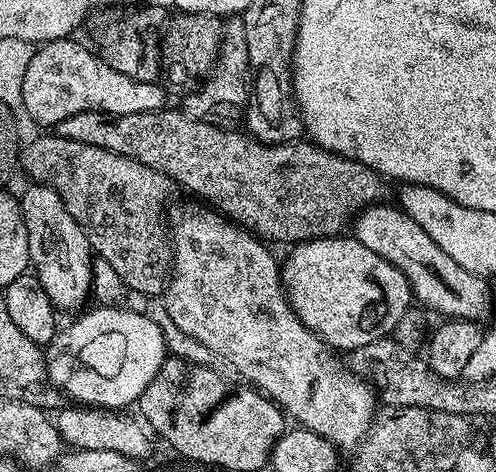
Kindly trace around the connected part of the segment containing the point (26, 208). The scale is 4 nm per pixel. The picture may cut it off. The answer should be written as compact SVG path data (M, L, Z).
M29 184L25 195L20 195L19 201L21 215L27 228L32 273L36 274L39 284L43 284L43 292L51 296L58 311L79 309L85 301L90 301L93 284L94 255L90 251L83 228L75 224L59 192L55 192L49 186Z

